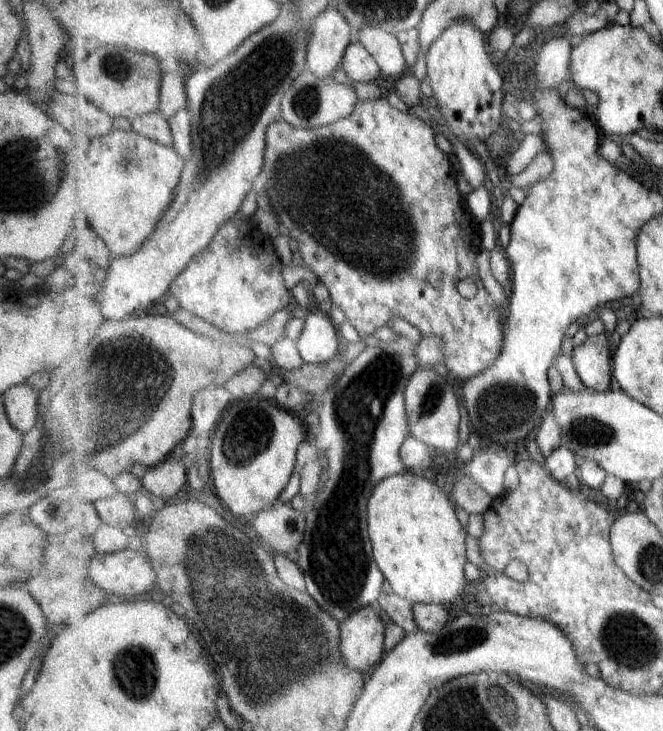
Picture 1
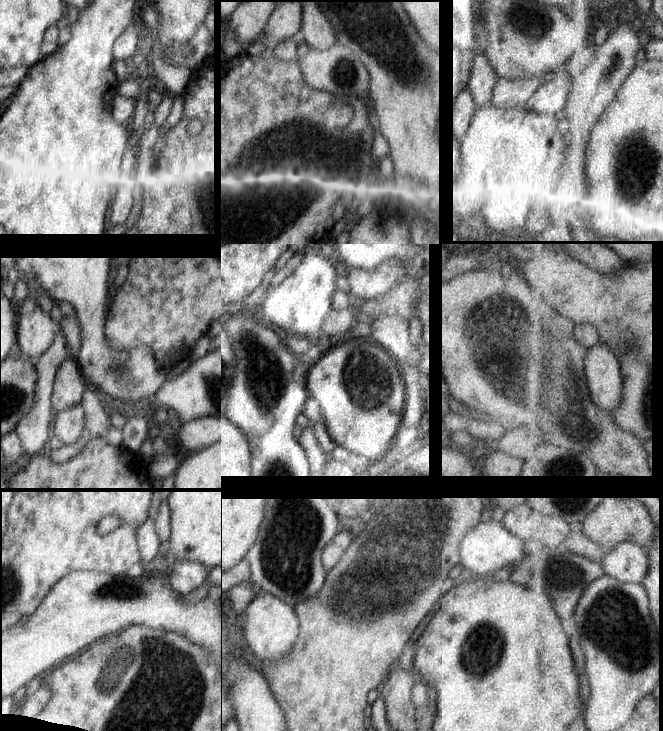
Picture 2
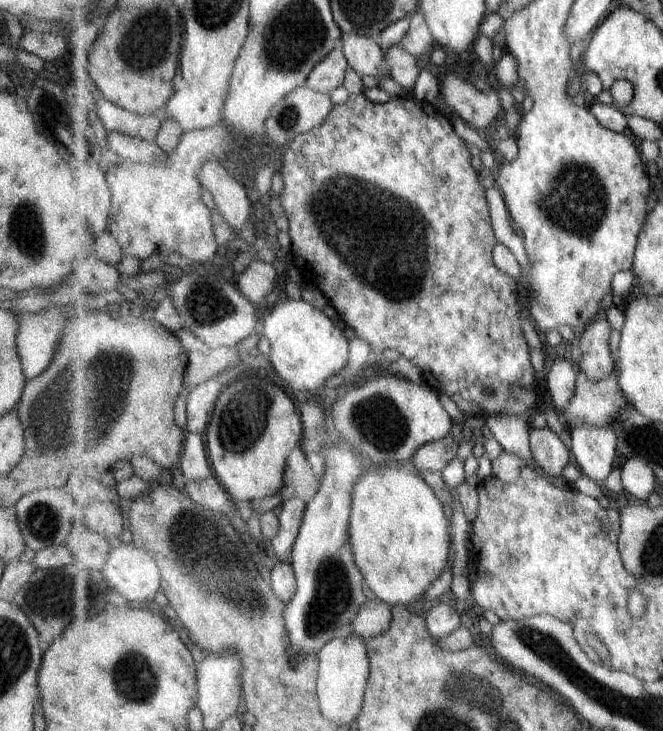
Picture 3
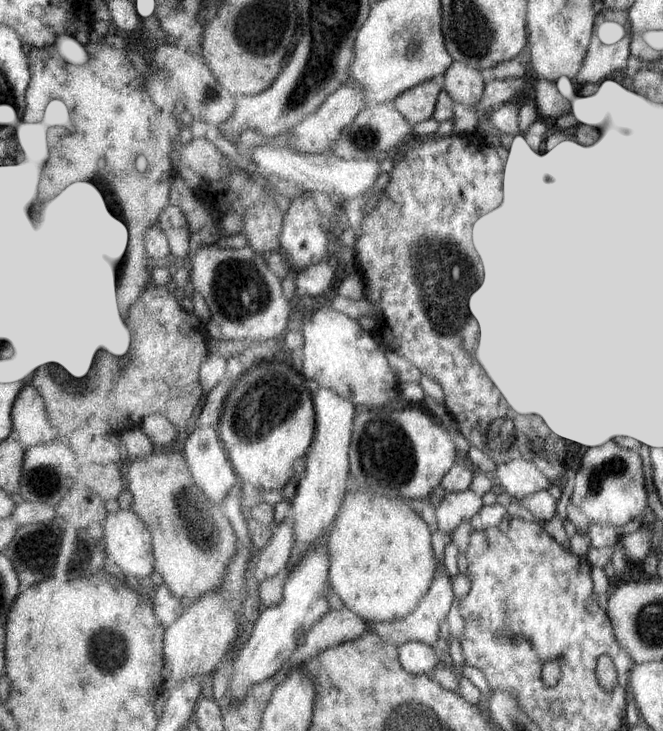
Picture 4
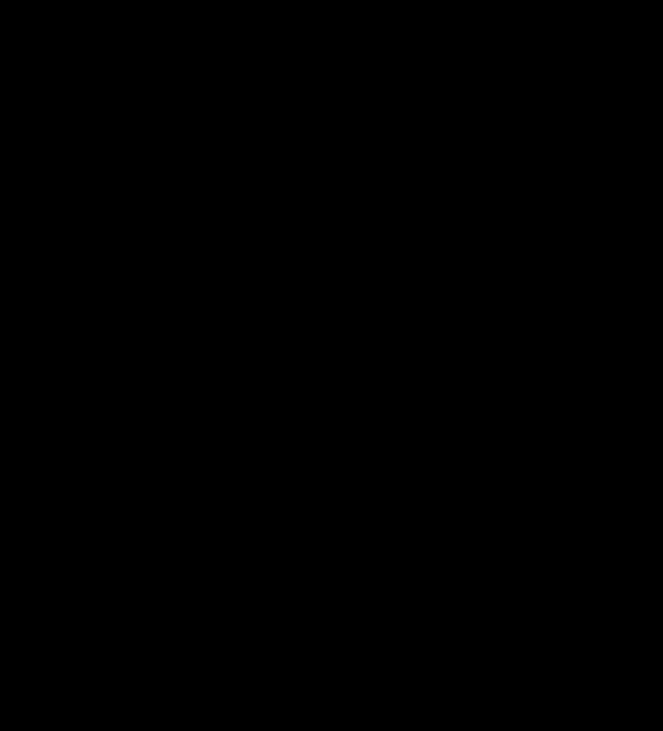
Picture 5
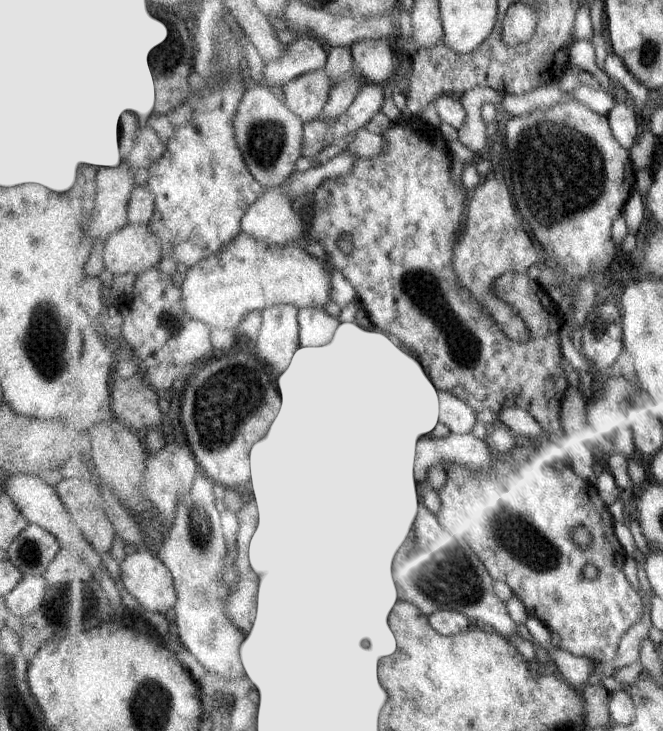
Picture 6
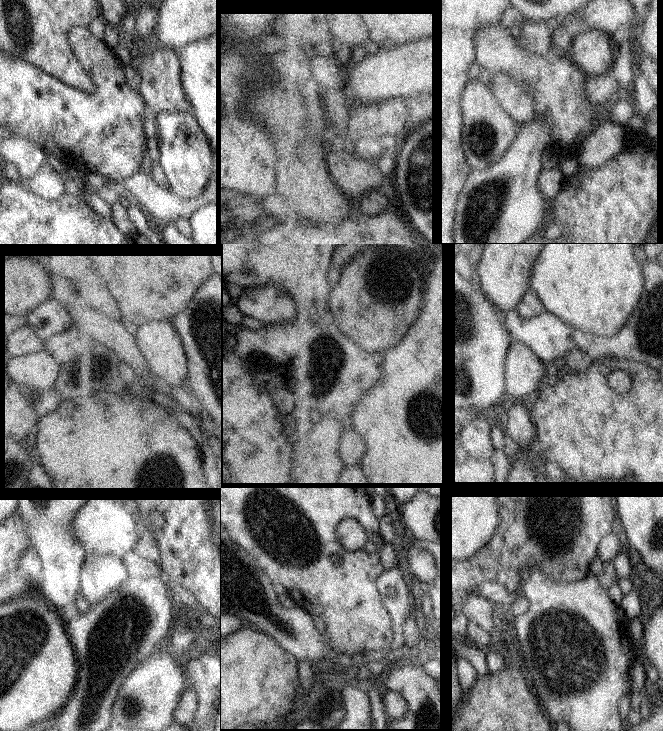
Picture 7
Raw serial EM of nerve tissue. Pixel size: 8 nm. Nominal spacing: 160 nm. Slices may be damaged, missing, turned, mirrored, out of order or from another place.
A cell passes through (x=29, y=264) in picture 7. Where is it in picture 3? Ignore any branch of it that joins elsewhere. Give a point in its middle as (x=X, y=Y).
(x=0, y=537)

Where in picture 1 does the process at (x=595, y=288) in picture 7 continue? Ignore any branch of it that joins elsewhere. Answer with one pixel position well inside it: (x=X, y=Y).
(x=418, y=538)

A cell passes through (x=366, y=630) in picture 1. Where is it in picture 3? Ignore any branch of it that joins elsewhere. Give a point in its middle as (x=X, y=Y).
(x=345, y=671)

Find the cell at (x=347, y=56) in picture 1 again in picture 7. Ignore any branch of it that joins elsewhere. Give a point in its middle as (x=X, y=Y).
(x=593, y=52)

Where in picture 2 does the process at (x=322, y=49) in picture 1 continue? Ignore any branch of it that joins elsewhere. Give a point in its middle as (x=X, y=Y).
(x=315, y=31)

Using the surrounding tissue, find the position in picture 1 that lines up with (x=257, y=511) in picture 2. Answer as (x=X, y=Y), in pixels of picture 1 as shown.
(x=366, y=539)

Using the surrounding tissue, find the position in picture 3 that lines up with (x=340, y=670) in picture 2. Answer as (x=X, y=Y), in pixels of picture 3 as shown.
(x=278, y=696)

